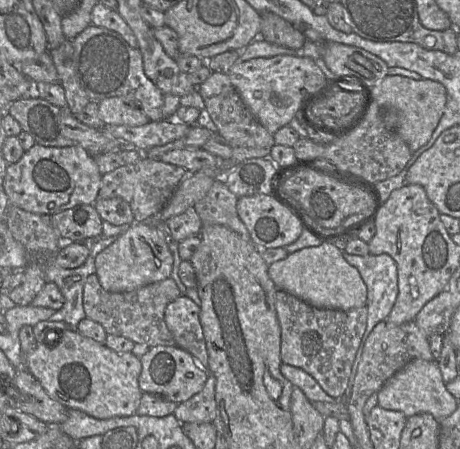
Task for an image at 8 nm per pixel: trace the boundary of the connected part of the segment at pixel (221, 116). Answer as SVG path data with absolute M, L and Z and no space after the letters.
M212 72L196 89L204 101L205 109L217 127L217 133L233 150L232 158L222 159L223 161L227 164L238 164L250 158L270 157L271 148L275 144L273 135L250 113L232 85L228 74Z

